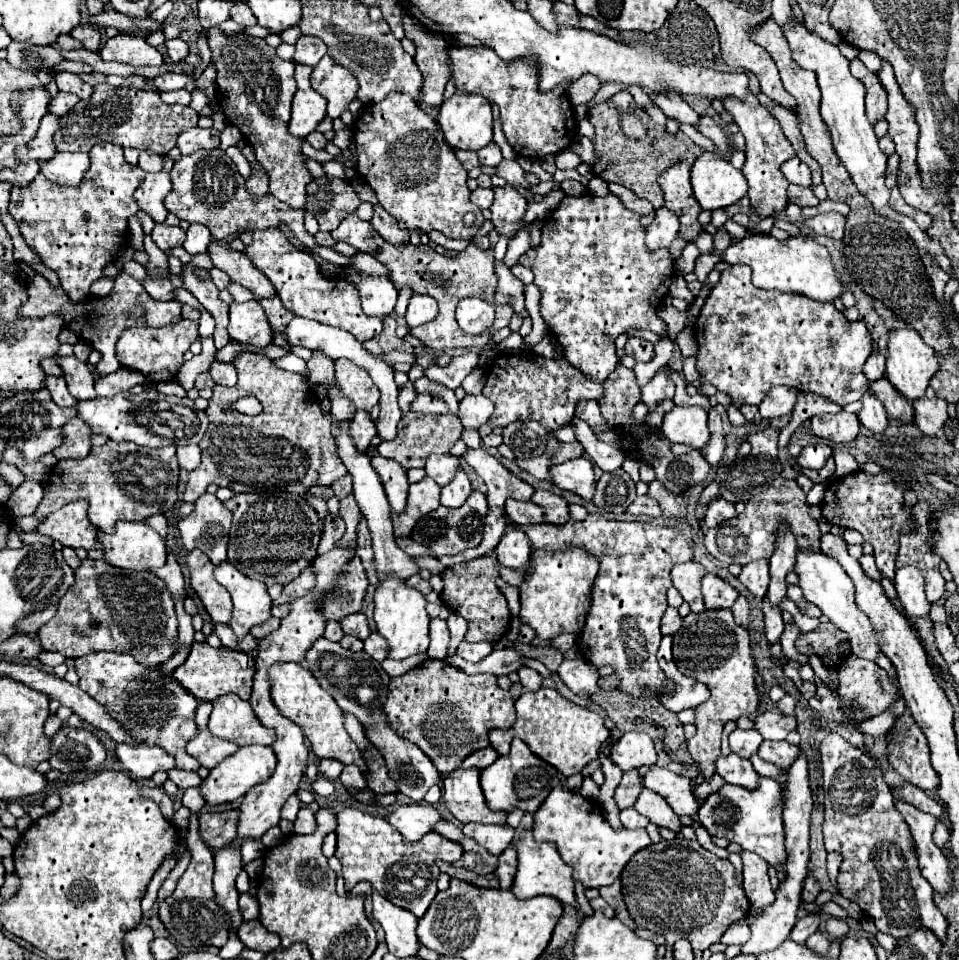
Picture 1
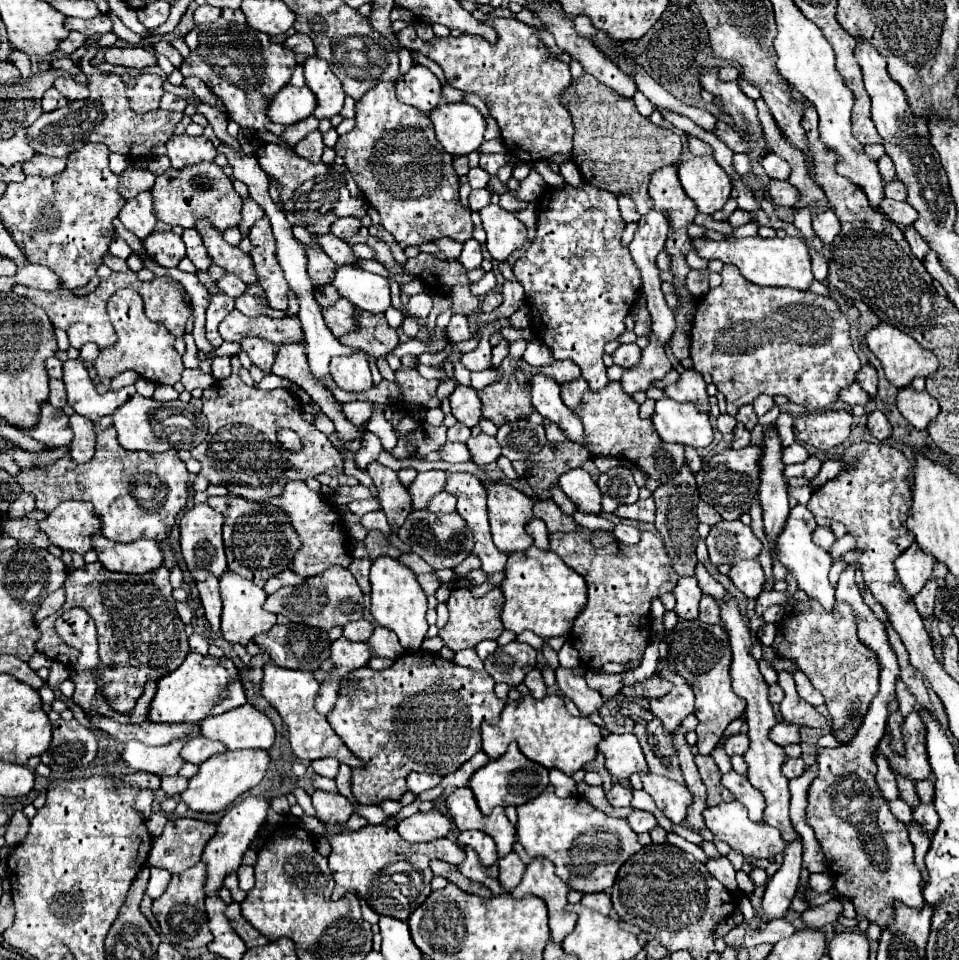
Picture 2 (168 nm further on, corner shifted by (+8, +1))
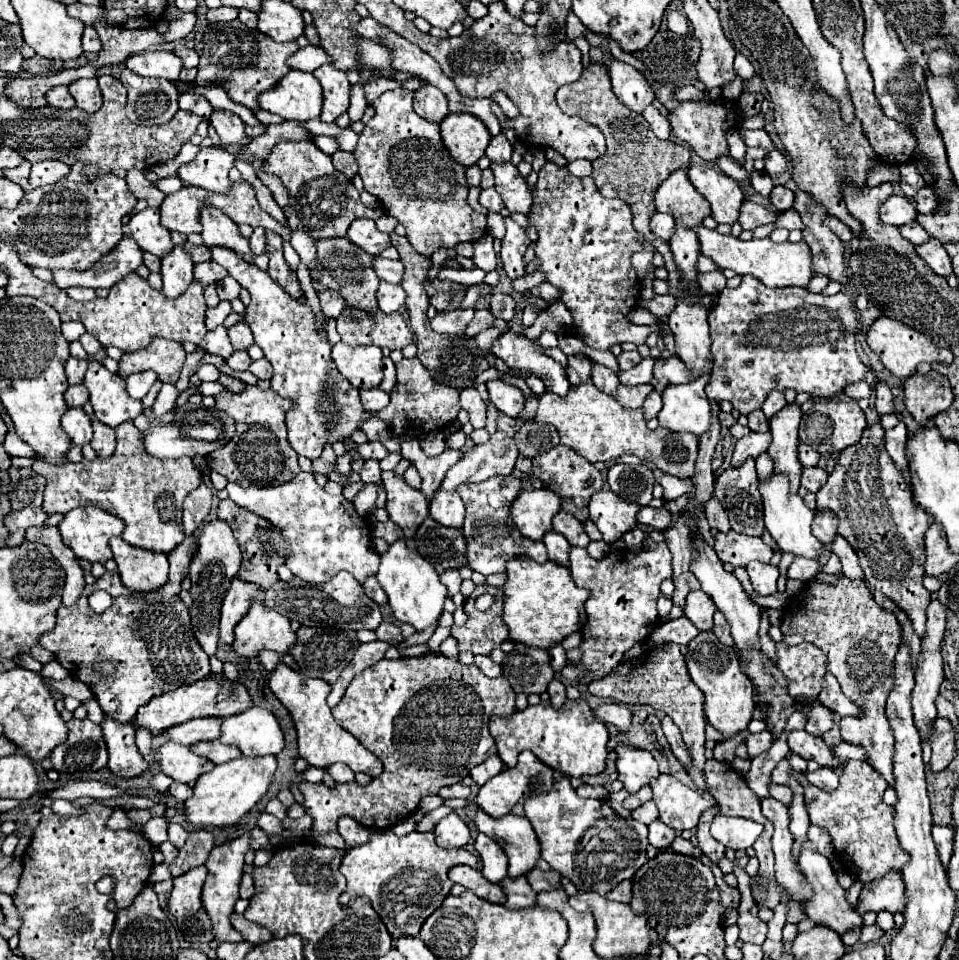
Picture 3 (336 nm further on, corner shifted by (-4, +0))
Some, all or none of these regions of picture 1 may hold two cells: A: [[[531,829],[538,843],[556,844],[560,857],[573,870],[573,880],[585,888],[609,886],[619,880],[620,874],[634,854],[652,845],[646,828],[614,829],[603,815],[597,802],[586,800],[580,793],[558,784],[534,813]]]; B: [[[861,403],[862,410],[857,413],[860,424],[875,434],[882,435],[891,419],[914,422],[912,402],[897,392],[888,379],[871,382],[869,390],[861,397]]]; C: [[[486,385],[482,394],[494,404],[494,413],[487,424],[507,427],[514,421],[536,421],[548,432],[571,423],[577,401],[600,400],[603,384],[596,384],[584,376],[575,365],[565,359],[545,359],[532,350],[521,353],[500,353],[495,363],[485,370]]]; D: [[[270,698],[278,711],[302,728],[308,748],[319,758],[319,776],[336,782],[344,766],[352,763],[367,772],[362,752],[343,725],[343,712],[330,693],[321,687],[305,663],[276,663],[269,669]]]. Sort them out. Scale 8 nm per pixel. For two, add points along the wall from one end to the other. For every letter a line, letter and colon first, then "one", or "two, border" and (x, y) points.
A: one
B: two, border (868, 392), (873, 394), (881, 403), (889, 419)
C: one
D: two, border (319, 759), (333, 758), (345, 765)

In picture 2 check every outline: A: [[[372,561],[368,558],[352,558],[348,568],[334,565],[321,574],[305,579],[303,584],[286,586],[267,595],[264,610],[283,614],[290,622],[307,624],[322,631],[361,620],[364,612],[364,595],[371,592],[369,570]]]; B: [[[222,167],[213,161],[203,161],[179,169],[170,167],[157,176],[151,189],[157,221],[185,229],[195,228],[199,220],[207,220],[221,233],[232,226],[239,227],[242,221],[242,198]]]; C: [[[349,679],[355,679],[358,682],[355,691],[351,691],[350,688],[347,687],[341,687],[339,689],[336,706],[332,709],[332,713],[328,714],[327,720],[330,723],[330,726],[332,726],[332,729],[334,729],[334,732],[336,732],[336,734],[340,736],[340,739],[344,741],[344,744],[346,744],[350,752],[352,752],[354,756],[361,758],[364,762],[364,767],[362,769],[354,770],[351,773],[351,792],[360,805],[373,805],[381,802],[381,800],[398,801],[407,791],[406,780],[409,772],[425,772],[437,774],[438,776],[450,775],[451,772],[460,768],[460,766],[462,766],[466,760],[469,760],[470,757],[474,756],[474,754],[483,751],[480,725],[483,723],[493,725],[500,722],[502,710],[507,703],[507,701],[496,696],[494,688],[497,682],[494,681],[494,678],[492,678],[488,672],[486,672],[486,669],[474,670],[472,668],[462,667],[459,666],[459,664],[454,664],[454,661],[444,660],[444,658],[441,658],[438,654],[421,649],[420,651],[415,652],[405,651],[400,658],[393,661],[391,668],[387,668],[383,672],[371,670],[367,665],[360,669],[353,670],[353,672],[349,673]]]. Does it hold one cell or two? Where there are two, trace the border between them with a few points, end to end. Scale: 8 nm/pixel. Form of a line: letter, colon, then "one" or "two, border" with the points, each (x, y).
A: two, border (348, 567), (356, 580), (357, 586), (365, 594)
B: one
C: one

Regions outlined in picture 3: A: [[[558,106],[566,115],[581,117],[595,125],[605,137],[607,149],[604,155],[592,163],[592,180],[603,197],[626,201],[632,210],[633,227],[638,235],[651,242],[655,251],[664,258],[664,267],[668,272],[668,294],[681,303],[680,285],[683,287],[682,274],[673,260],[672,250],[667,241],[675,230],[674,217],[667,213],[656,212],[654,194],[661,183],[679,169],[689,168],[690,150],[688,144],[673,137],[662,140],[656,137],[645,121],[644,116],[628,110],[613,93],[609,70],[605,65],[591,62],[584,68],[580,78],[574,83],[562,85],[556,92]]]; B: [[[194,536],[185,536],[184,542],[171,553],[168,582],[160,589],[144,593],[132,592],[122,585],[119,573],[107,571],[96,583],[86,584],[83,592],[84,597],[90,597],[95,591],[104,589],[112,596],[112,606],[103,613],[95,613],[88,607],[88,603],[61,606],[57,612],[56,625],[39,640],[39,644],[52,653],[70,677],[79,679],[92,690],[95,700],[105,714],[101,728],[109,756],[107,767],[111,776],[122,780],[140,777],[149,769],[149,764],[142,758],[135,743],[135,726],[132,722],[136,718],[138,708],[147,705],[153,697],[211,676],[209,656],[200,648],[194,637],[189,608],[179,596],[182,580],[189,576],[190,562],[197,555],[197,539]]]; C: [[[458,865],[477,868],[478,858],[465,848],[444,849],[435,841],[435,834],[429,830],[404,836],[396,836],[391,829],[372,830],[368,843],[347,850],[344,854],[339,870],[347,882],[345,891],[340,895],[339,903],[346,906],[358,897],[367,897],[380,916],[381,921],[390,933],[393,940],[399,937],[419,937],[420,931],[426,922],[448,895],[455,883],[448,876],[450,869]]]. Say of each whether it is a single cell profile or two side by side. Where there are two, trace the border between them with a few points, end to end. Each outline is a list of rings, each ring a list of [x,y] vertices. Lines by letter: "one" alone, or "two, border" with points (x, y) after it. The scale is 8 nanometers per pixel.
A: two, border (656, 212), (648, 221), (649, 228), (666, 241)
B: two, border (105, 716), (107, 715), (120, 722), (131, 723)
C: one

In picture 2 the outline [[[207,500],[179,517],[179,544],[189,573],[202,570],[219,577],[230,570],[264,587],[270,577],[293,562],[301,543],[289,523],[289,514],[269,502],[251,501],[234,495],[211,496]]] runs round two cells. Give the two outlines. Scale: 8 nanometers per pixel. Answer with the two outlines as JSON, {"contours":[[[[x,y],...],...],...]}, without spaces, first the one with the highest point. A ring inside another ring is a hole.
{"contours":[[[[234,495],[211,496],[207,500],[212,509],[224,516],[223,543],[227,570],[264,587],[270,577],[279,574],[293,562],[301,543],[289,523],[289,514],[269,502],[251,501]]],[[[204,502],[196,504],[183,515],[180,514],[179,520],[179,544],[186,562],[185,568],[189,573],[202,570],[202,572],[209,572],[209,575],[216,577],[224,575],[224,571],[227,571],[227,557],[223,543],[224,516]]]]}

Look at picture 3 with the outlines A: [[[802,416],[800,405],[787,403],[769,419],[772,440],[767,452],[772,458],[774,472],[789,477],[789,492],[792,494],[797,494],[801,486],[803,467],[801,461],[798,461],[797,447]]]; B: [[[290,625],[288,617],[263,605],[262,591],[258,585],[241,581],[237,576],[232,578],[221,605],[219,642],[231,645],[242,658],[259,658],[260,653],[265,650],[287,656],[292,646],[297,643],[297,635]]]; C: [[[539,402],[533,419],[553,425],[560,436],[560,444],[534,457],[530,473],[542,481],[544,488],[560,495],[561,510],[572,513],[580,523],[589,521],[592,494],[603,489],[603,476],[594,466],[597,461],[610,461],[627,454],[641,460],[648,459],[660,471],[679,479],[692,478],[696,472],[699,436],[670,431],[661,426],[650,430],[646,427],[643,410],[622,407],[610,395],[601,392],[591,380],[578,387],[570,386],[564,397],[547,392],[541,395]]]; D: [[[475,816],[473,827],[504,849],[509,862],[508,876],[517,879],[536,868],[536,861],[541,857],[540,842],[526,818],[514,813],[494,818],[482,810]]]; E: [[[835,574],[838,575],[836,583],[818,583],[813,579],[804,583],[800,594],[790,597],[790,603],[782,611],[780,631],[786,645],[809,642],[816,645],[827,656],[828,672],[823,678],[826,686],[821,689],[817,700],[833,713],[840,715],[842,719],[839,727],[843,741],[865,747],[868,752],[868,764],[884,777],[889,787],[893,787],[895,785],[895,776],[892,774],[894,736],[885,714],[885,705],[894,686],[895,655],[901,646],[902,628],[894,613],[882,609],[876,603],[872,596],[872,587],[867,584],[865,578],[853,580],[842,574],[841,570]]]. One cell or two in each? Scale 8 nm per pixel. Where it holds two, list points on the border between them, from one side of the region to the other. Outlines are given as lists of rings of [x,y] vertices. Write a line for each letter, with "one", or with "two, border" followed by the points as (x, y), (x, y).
A: one
B: two, border (261, 600), (255, 599), (235, 625), (232, 645)
C: two, border (560, 444), (563, 443), (573, 448), (593, 464)
D: one
E: two, border (828, 672), (835, 678), (841, 690), (861, 709), (859, 716), (846, 716), (842, 718)

